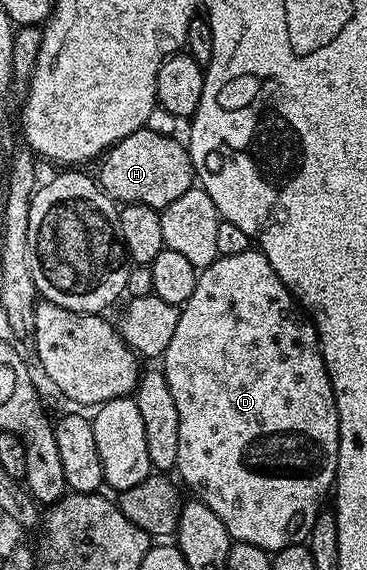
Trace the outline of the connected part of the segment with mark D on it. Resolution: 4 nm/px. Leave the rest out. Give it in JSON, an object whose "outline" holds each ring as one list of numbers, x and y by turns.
{"outline":[[257,248,240,251,240,255,219,255,208,268,199,272,192,299,181,306,179,323,173,332,172,341,160,358,160,368,166,376,168,391,172,391,172,400,176,403,176,412,180,414,180,451,176,473,182,476,181,484,191,489,197,500,203,501,224,523,228,535,234,541,252,543,267,551,277,551,289,545,303,544,316,523,318,514,331,492,334,478,338,475,338,408,334,398,334,388,330,376,326,373,326,364,322,358,322,348,318,345,318,333,314,323,300,308,294,296,284,287,284,283,272,271,272,263]]}

